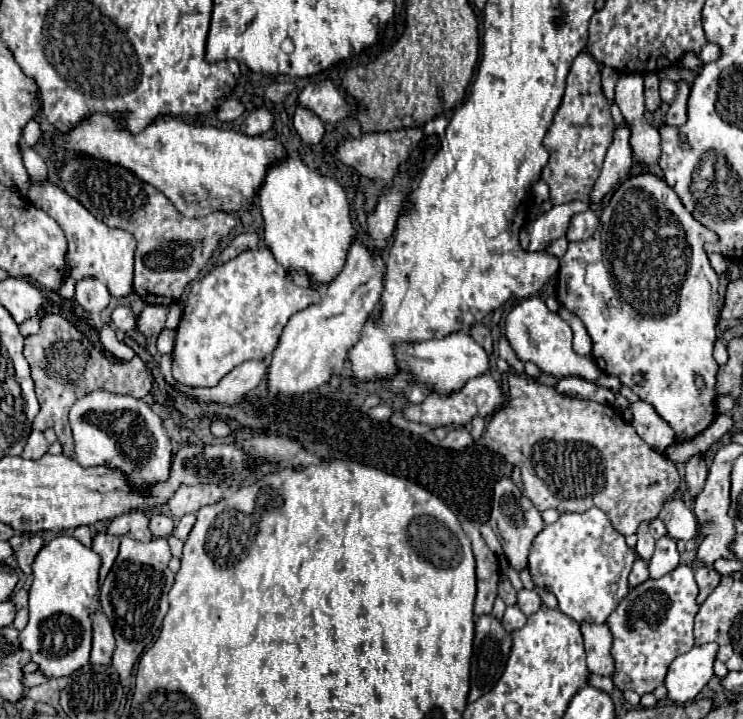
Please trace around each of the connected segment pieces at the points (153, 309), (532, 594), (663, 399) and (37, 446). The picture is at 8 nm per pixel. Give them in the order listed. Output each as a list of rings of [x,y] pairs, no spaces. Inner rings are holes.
[[[155,304],[145,306],[145,310],[141,312],[141,316],[137,320],[141,334],[157,336],[165,328],[167,312],[169,312],[169,306],[155,306]]]
[[[519,590],[517,592],[517,606],[523,610],[523,614],[531,616],[535,610],[541,608],[541,598],[535,590]]]
[[[639,174],[639,176],[633,176],[633,178],[627,178],[611,196],[609,204],[605,206],[603,214],[601,214],[601,234],[593,234],[589,240],[585,242],[569,242],[569,250],[567,254],[561,258],[561,266],[559,266],[559,276],[557,276],[557,300],[563,308],[567,308],[569,312],[573,312],[575,316],[579,316],[591,336],[591,342],[593,342],[593,358],[597,362],[597,366],[601,366],[601,370],[605,374],[613,374],[613,376],[633,376],[635,372],[643,372],[645,374],[645,382],[641,386],[637,386],[635,382],[625,382],[643,402],[649,402],[657,414],[671,424],[671,428],[675,430],[675,440],[677,442],[687,442],[691,438],[695,438],[697,434],[701,434],[715,418],[715,374],[717,374],[717,362],[713,358],[713,342],[717,338],[717,320],[719,320],[719,306],[717,306],[717,286],[719,286],[719,278],[715,274],[715,270],[711,268],[709,260],[707,260],[707,254],[703,250],[703,244],[705,242],[717,242],[717,234],[707,230],[703,224],[695,222],[695,218],[691,218],[691,214],[687,214],[685,206],[679,202],[679,196],[675,194],[675,190],[671,190],[671,186],[653,176],[653,174]],[[589,270],[607,270],[609,272],[609,278],[607,278],[607,272],[601,276],[601,278],[587,278],[587,272]],[[695,376],[703,376],[703,382],[705,382],[705,388],[699,390],[695,386]]]
[[[33,430],[31,436],[29,436],[29,442],[27,442],[27,446],[25,446],[25,450],[23,450],[21,456],[35,460],[35,458],[41,458],[41,456],[47,452],[47,448],[49,448],[49,444],[47,444],[43,432]]]

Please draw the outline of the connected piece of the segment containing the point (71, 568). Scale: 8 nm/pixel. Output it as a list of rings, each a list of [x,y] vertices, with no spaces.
[[[61,534],[47,542],[33,560],[33,584],[29,590],[29,622],[19,634],[19,648],[31,654],[45,678],[71,676],[89,662],[91,612],[99,608],[99,556],[75,536]]]

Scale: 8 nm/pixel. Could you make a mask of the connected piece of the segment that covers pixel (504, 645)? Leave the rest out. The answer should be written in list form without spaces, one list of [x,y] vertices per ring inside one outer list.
[[[483,614],[475,622],[473,658],[471,658],[471,690],[469,702],[487,694],[501,678],[511,652],[511,634],[493,614]]]

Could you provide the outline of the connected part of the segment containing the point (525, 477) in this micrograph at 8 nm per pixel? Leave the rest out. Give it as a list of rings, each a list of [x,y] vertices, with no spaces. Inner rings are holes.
[[[509,376],[509,406],[495,412],[483,432],[483,440],[489,450],[501,454],[513,464],[513,482],[535,504],[539,512],[555,508],[559,514],[585,512],[593,506],[601,508],[613,528],[623,534],[635,534],[637,526],[645,520],[657,518],[663,504],[679,488],[681,476],[675,464],[661,452],[645,444],[635,428],[627,424],[615,408],[591,400],[577,400],[559,394],[551,386],[529,382],[523,376]]]

